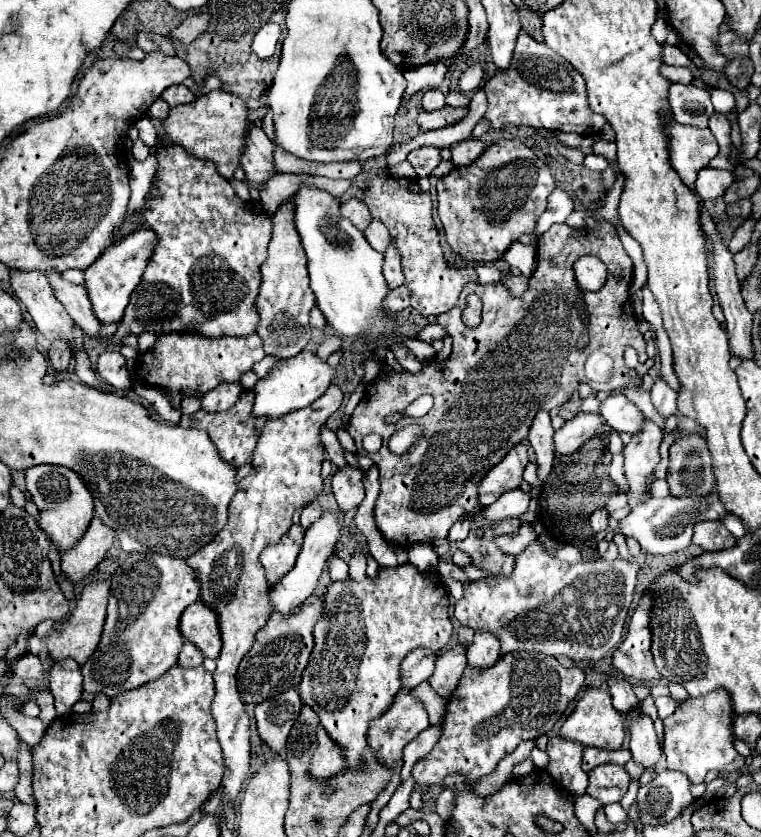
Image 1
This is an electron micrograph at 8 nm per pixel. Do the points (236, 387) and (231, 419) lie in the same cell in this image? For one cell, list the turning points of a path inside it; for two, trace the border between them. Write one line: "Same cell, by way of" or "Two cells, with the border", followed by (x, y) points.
Two cells, with the border (201, 409), (213, 413), (225, 412), (232, 409), (232, 406), (235, 406), (236, 402), (240, 399), (242, 392), (246, 391)

